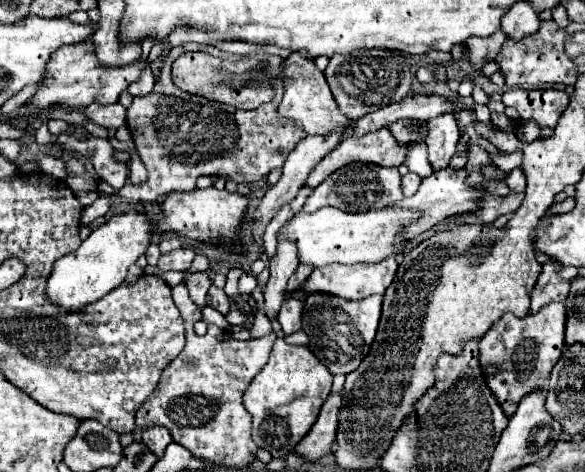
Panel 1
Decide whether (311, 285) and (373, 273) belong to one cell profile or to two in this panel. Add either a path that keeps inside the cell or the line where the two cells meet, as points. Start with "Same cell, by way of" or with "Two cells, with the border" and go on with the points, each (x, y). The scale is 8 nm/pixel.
Same cell, by way of (325, 286)

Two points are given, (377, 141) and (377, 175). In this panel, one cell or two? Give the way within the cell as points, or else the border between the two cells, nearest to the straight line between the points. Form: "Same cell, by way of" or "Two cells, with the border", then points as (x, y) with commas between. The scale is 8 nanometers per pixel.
Two cells, with the border (312, 189), (326, 180), (328, 176), (331, 176), (338, 168), (343, 168), (354, 162), (398, 167)

